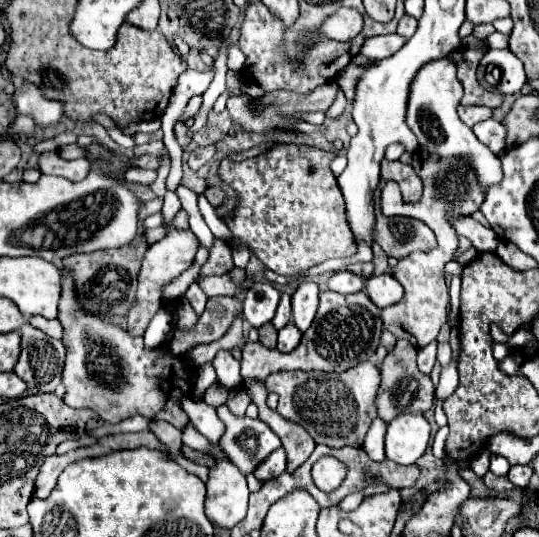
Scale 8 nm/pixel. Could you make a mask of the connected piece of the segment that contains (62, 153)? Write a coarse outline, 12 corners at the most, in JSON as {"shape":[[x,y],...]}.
{"shape":[[79,145],[59,147],[59,157],[79,159],[87,157],[89,149]]}

